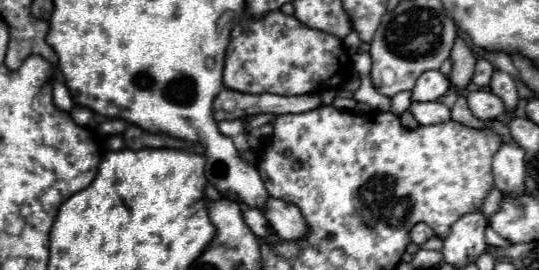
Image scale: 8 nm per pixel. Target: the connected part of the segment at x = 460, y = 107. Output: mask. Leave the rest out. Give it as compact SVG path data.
M461 94L461 96L457 98L457 102L455 102L455 106L453 106L453 110L451 110L451 118L453 118L455 122L465 124L465 126L471 126L471 128L485 128L485 126L491 124L491 122L483 122L483 120L479 120L479 118L475 118L475 116L471 114L471 110L467 108L467 100L465 100L463 94Z

